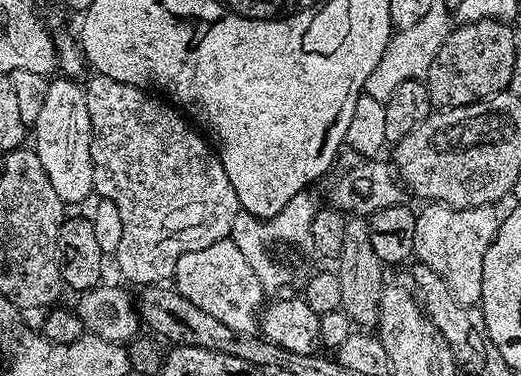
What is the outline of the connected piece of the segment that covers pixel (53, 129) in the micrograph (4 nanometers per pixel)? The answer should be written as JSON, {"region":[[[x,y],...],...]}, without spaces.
{"region":[[[72,77],[53,78],[46,89],[46,101],[42,105],[42,113],[38,113],[38,121],[34,125],[36,143],[34,150],[42,161],[46,175],[54,190],[65,205],[80,203],[89,194],[93,194],[92,158],[92,126],[88,112],[88,97],[83,86],[76,84]]]}

